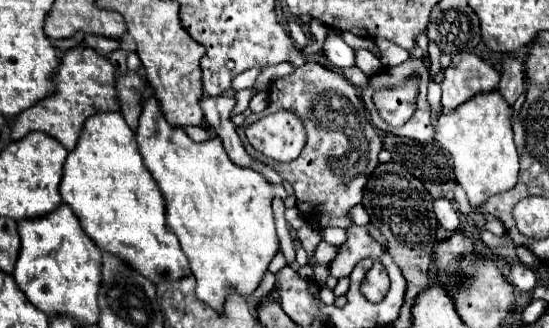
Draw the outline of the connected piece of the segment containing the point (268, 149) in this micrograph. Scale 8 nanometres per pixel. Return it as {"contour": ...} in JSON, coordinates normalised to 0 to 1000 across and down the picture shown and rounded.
{"contour":[[[521,345],[514,399],[448,399],[448,418],[459,448],[470,448],[474,466],[510,497],[539,485],[557,436],[554,381],[536,345]]]}

